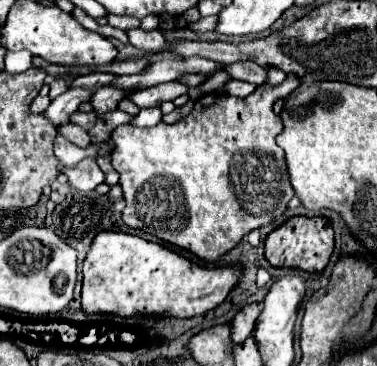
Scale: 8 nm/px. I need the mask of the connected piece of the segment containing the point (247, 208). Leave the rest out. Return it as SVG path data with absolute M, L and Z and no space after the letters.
M286 74L286 80L280 86L258 86L246 98L220 96L220 104L214 104L214 116L194 110L176 124L160 122L152 128L122 124L114 128L110 134L110 140L114 142L110 162L120 174L120 186L126 200L126 208L122 210L124 224L148 230L164 242L214 262L234 248L250 230L262 228L280 216L294 196L294 190L288 180L284 152L274 142L282 132L282 120L274 114L272 106L278 98L286 98L298 84L298 76Z

